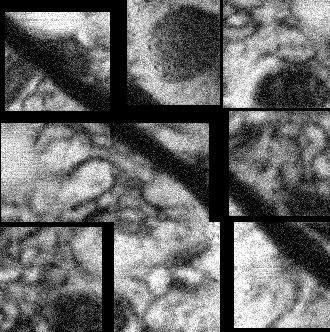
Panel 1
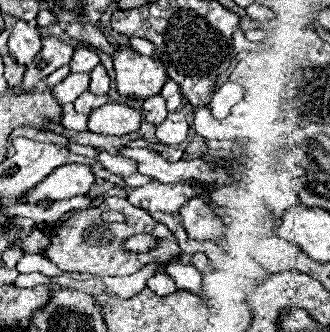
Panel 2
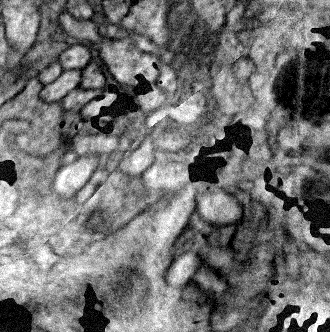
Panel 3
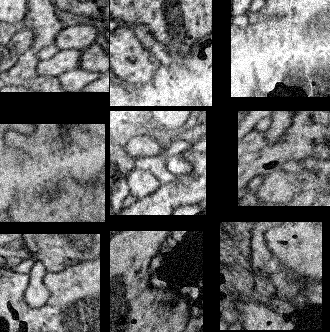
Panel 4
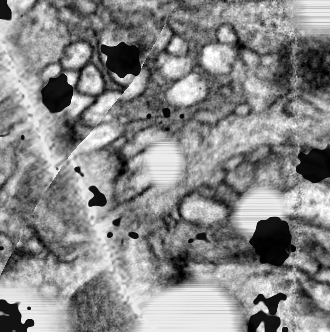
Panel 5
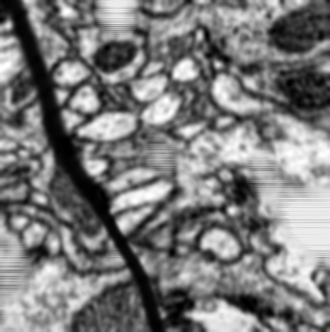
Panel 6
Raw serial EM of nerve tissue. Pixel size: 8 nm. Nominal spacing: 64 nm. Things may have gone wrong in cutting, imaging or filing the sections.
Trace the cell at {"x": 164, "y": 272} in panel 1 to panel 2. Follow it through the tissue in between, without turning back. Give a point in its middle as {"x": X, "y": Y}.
{"x": 121, "y": 288}

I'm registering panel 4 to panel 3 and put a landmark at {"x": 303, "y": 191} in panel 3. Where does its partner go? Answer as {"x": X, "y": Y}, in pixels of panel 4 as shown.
{"x": 325, "y": 187}

